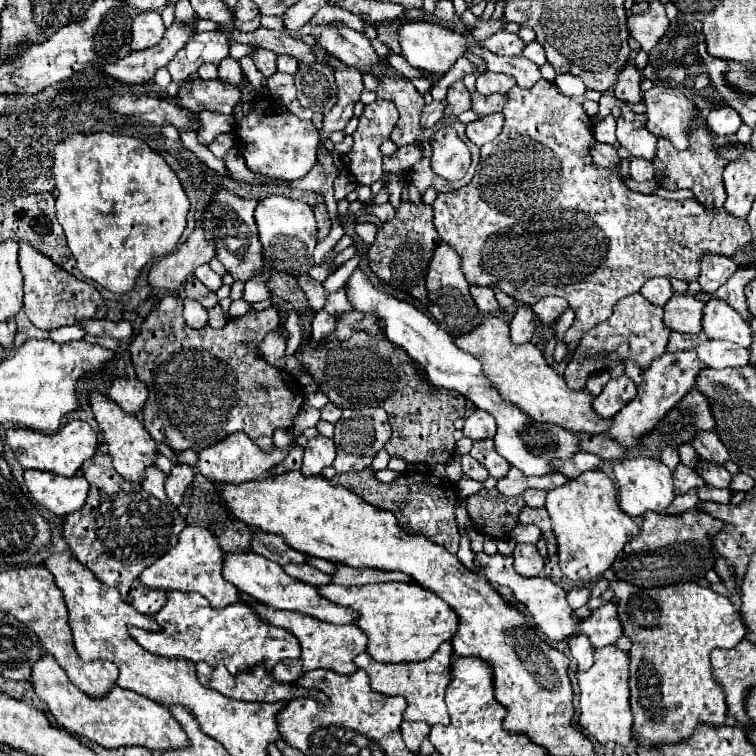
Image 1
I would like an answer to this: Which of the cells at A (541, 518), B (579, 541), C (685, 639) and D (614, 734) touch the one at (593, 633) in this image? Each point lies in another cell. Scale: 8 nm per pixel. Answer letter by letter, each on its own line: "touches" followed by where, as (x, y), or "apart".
A: apart
B: apart
C: touches (618, 620)
D: touches (604, 645)

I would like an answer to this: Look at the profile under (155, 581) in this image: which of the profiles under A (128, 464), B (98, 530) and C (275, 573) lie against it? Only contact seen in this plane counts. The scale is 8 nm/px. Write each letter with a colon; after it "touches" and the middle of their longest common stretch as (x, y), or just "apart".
A: apart
B: touches (142, 571)
C: touches (224, 577)

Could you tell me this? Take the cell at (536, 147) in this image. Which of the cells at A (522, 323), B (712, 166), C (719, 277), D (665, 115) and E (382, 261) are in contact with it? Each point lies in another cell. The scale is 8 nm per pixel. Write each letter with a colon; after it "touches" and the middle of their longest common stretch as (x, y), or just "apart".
A: touches (524, 303)
B: touches (707, 205)
C: touches (711, 252)
D: apart
E: touches (433, 223)

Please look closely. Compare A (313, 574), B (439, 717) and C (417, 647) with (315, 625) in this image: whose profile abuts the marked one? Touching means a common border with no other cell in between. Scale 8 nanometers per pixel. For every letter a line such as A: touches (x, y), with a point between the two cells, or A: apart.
A: apart
B: touches (355, 657)
C: touches (364, 633)

